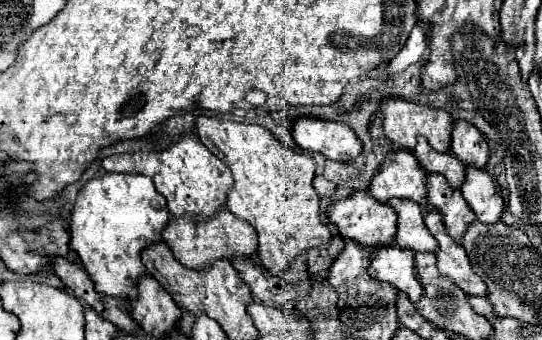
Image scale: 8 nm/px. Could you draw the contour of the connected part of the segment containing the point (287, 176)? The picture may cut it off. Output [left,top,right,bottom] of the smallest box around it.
[194,115,330,275]

